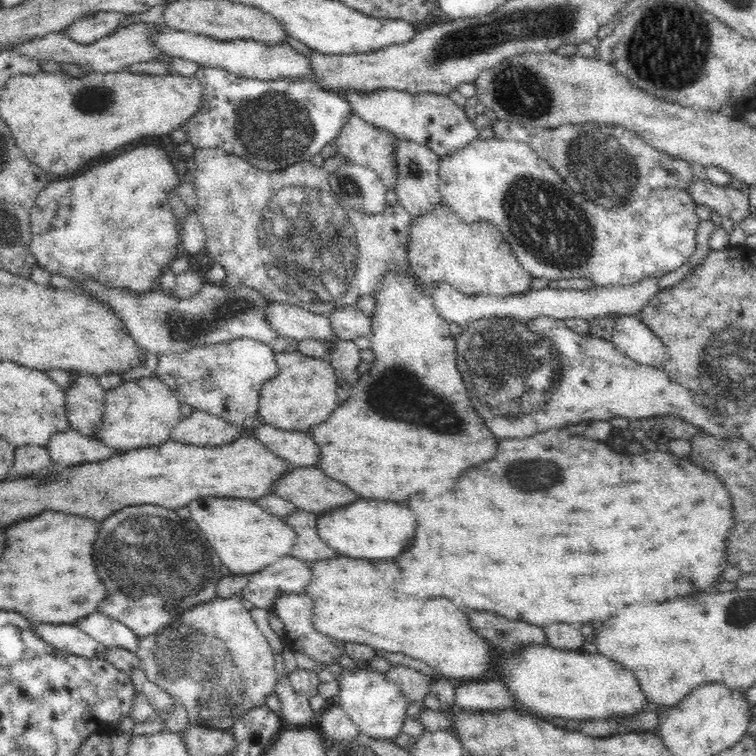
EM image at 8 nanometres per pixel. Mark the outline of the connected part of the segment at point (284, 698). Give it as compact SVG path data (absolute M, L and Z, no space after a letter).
M288 676L278 677L273 691L281 702L282 716L287 727L303 728L315 724L312 721L315 712L308 703L309 698L292 687Z

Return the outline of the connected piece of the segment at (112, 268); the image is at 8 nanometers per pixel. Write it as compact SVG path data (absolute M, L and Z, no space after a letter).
M156 146L132 147L72 178L51 178L30 209L33 237L29 249L37 266L67 280L94 278L106 286L128 287L134 291L155 289L165 272L162 268L168 268L178 254L181 231L168 206L168 190L174 190L178 182L168 154Z

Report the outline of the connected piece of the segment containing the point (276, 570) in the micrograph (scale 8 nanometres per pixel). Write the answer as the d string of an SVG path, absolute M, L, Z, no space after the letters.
M286 556L264 570L248 575L246 586L239 594L255 608L271 611L278 595L302 594L310 580L311 562Z

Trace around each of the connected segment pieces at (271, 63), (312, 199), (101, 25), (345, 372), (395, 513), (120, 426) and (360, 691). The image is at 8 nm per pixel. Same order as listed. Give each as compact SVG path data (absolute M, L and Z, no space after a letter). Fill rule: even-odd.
M168 28L161 35L159 32L152 34L152 45L156 48L162 47L168 56L190 60L204 67L226 70L238 77L262 81L310 78L311 61L287 43L282 46L268 46L256 41L218 41L200 34Z
M221 148L194 149L190 157L195 162L193 171L195 177L192 183L197 200L195 211L207 236L204 252L207 253L212 264L220 264L221 268L226 270L226 278L222 282L225 286L248 286L265 295L265 298L271 302L286 302L286 304L296 305L314 314L328 316L333 310L355 305L361 296L368 296L368 294L372 296L380 280L384 280L384 276L390 270L411 271L407 255L407 242L413 218L403 206L400 206L400 203L396 202L393 206L388 205L380 214L371 215L358 212L333 191L329 185L329 173L321 166L312 165L310 161L296 162L282 170L266 171L255 167L241 155L226 154L225 150Z
M108 12L90 14L89 17L70 24L70 27L64 32L76 43L93 44L113 34L120 28L120 22L125 18L130 20L131 15ZM128 16L130 17L128 18Z
M340 339L330 345L330 362L335 370L340 370L347 385L356 384L358 374L356 368L361 363L360 349L353 340Z
M367 499L334 513L318 515L318 520L318 533L330 549L340 556L370 561L394 560L394 556L400 556L400 552L410 544L416 528L416 514L408 506Z
M156 376L123 381L105 392L102 424L94 433L99 441L120 452L158 446L171 439L172 429L184 418L180 405L172 387Z
M357 667L344 669L337 677L339 692L332 704L341 706L356 723L362 735L378 740L393 740L402 732L402 723L409 705L405 694L402 694L394 683L388 682L384 673Z

